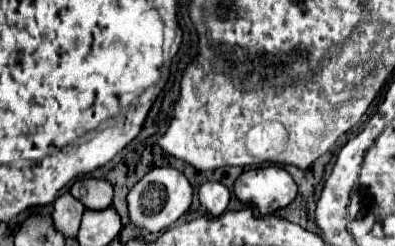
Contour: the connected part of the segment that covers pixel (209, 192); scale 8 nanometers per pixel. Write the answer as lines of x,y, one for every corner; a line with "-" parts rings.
206,182
198,190
198,198
212,216
220,216
228,208
230,190
220,182

